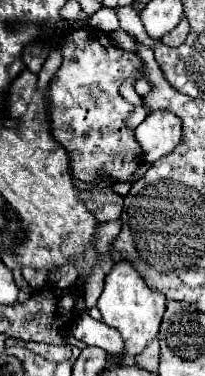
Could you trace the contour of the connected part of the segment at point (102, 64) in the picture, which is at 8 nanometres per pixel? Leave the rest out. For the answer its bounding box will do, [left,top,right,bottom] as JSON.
[50,28,146,182]

